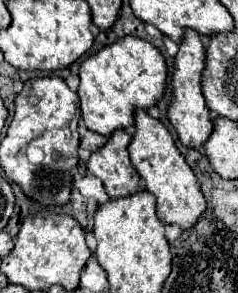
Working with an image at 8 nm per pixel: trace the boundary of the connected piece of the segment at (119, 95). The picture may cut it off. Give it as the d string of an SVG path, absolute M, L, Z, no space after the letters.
M134 35L116 39L80 63L78 97L86 127L108 137L116 129L134 125L134 109L154 105L162 97L164 83L166 63L158 47Z

